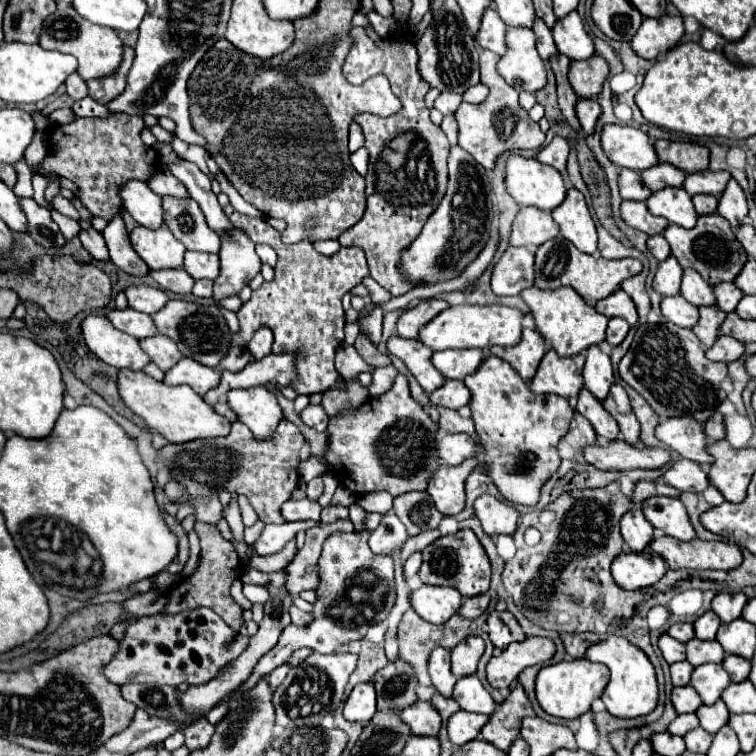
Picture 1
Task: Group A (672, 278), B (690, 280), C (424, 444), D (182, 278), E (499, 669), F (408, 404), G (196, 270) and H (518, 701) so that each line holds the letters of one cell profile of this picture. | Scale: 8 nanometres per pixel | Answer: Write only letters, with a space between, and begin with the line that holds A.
A
B
C F
D
E
G
H

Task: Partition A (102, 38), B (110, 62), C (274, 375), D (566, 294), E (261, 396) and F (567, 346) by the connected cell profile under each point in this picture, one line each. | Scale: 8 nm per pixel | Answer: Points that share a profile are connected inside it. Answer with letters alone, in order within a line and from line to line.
A B
C
D F
E

